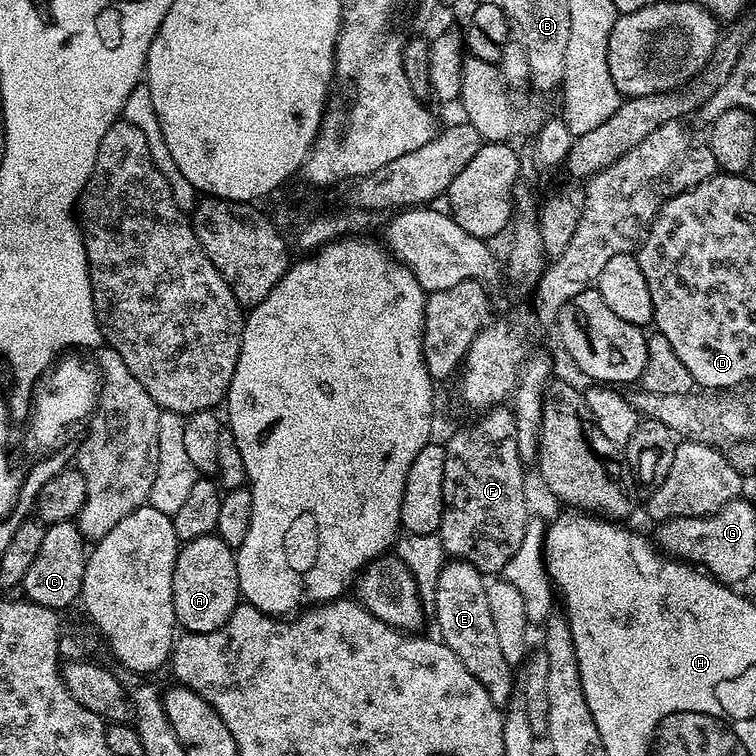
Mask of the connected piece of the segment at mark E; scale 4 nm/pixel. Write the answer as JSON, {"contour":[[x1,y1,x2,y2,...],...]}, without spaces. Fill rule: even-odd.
{"contour":[[449,559,438,575,436,595,436,624,440,627,439,639,458,654,462,666,482,682,486,694,495,704,507,705,513,699,512,672,513,665,502,658,502,649,498,643,498,633,490,619,490,606,486,602,486,590,489,581,485,573,478,571,464,560]]}

